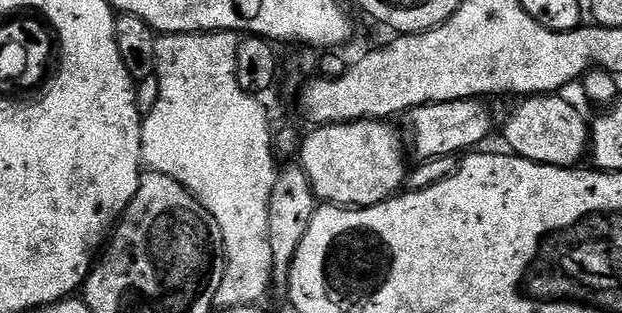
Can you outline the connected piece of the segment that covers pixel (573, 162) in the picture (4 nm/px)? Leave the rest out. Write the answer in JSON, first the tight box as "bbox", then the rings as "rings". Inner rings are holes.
{"bbox":[503,95,589,167],"rings":[[[527,95],[503,125],[506,148],[514,156],[542,165],[575,167],[589,149],[589,121],[583,118],[563,95]],[[511,148],[511,149],[510,149]]]}

